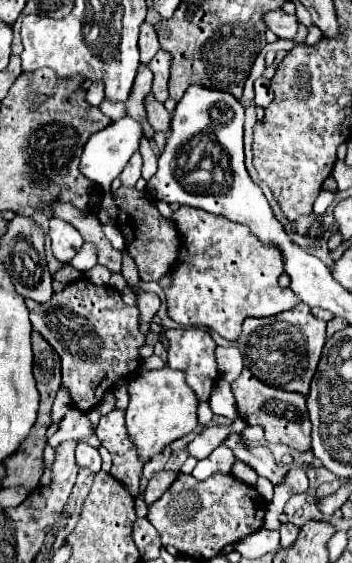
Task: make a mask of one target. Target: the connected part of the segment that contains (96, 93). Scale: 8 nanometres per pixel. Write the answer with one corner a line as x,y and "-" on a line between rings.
96,81
95,85
91,85
87,90
86,101
92,106
99,106
104,97
104,84
102,81

